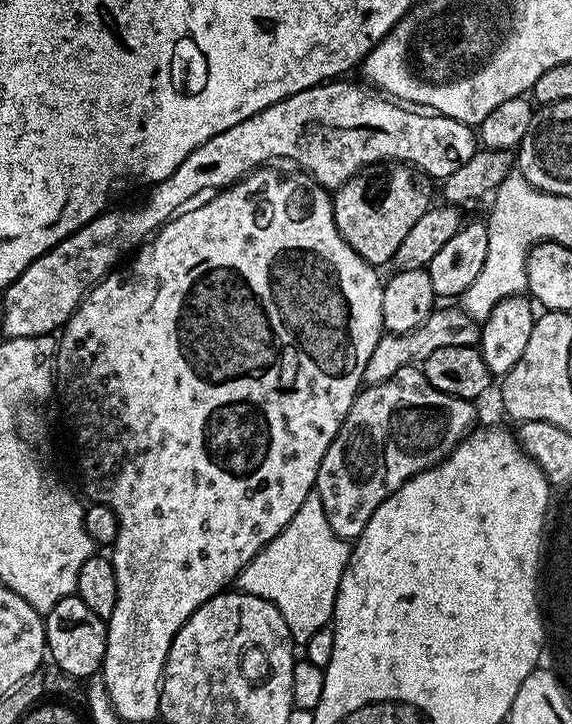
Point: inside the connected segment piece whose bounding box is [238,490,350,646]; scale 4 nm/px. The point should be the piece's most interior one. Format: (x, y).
(299, 571)

